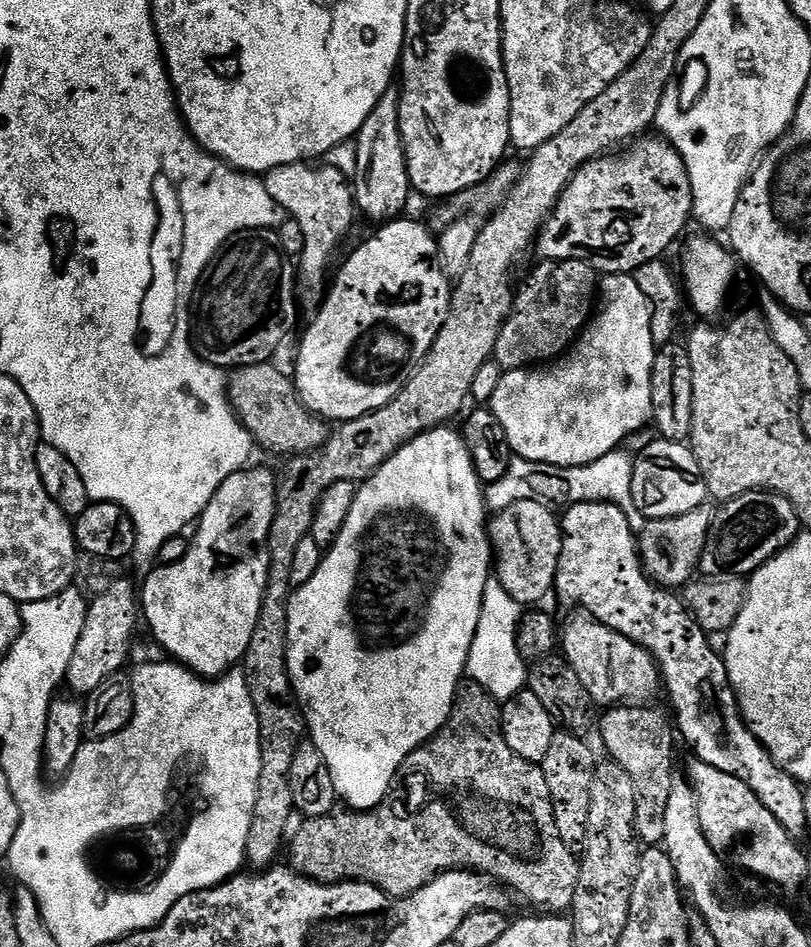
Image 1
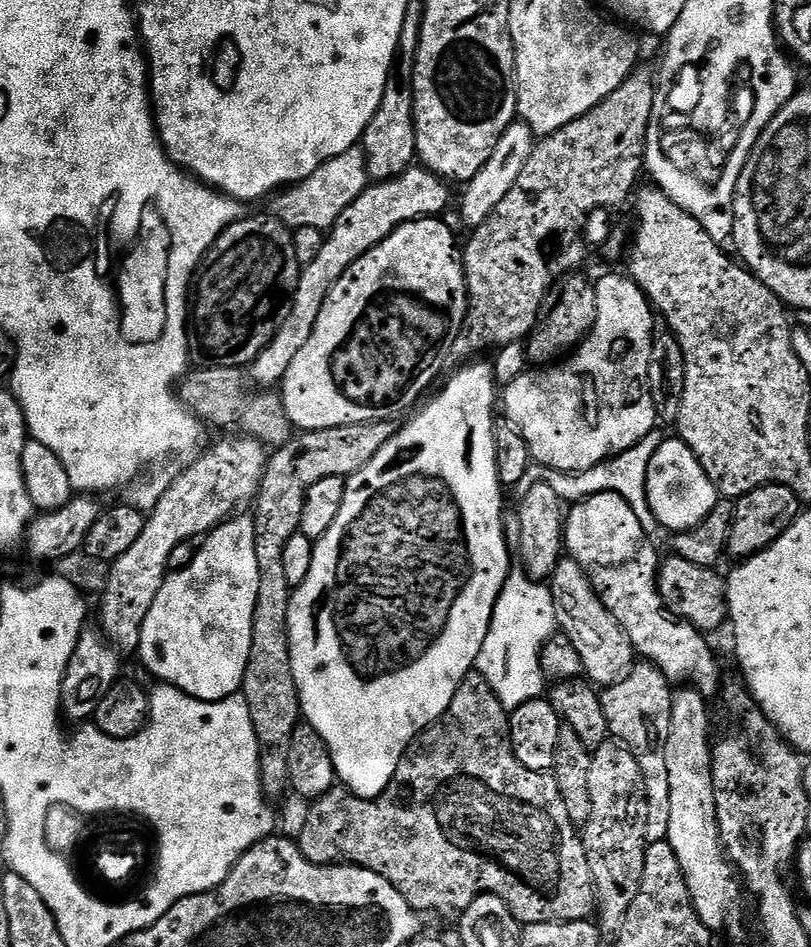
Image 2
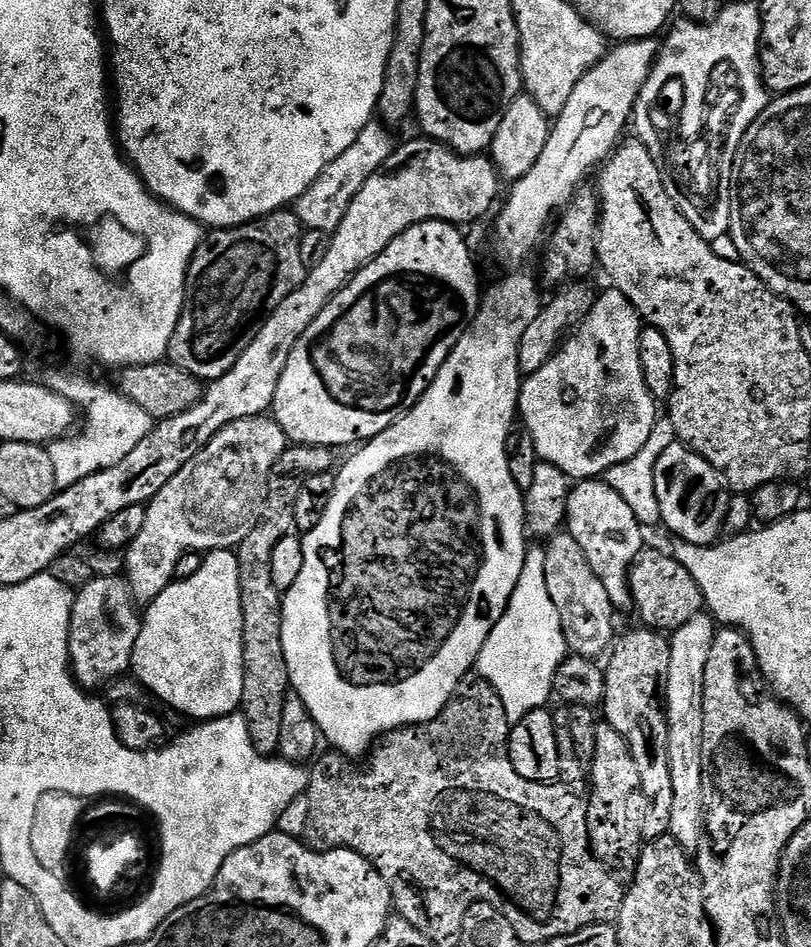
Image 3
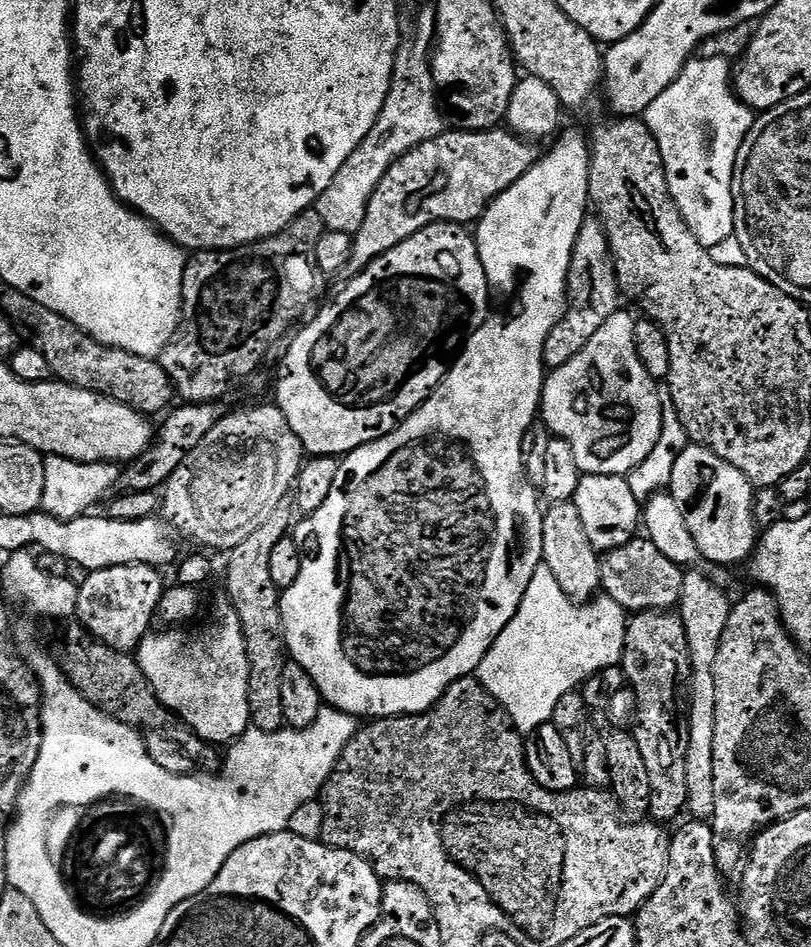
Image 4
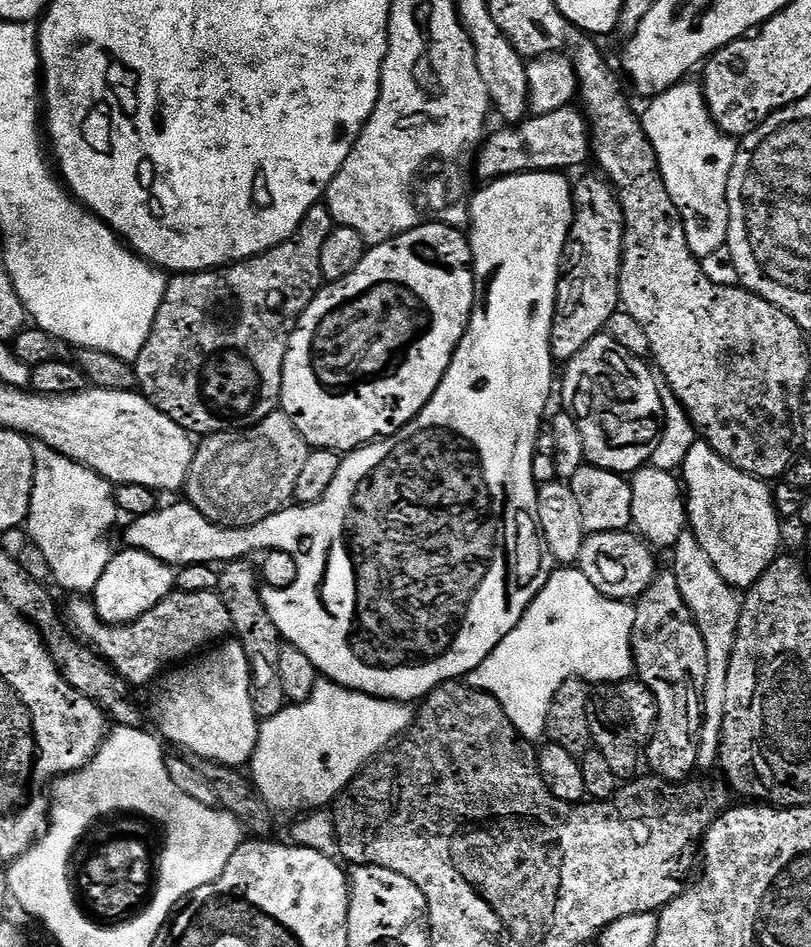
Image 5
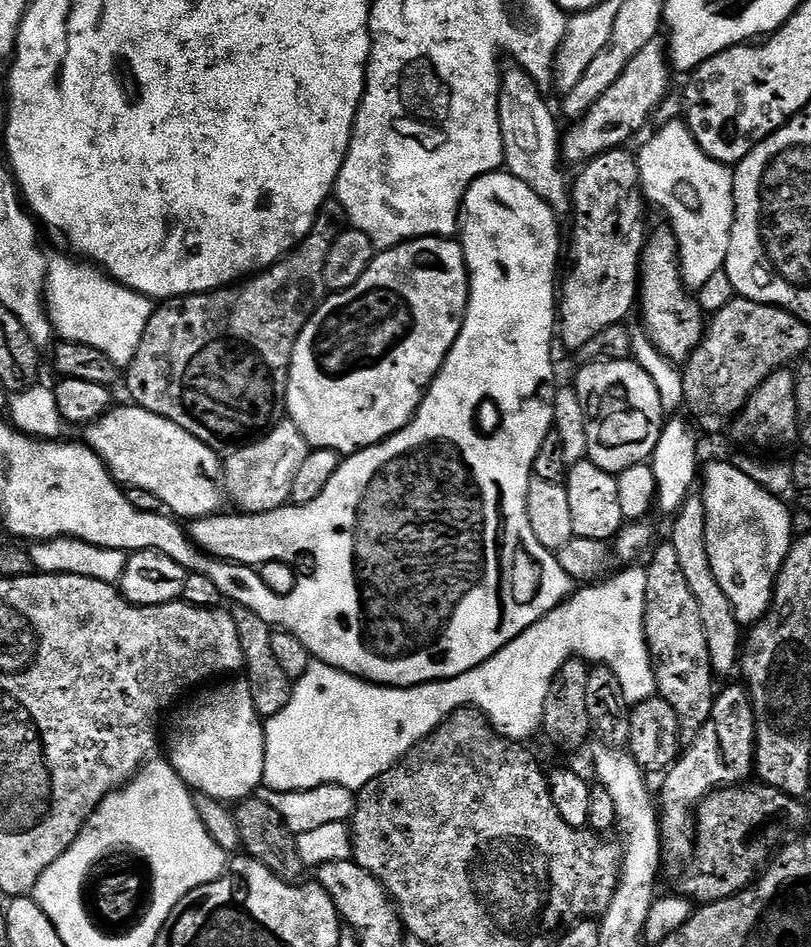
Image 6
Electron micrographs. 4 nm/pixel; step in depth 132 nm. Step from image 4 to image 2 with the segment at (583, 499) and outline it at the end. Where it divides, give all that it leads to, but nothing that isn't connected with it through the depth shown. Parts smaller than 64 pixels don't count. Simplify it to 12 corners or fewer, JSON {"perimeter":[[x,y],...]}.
{"perimeter":[[613,492],[567,509],[564,548],[635,655],[705,698],[705,633],[665,606],[661,557]]}

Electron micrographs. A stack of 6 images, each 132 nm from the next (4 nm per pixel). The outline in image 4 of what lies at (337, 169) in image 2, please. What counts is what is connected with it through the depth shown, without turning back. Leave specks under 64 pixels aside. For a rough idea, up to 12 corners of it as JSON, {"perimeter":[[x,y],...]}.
{"perimeter":[[433,13],[396,57],[376,125],[314,212],[354,234],[389,166],[445,131]]}

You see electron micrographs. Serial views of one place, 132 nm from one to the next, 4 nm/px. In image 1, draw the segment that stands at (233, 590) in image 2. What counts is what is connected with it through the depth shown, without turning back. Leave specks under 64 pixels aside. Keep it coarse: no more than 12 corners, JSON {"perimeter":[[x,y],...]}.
{"perimeter":[[278,476],[218,486],[188,553],[138,596],[205,678],[243,661],[270,574]]}

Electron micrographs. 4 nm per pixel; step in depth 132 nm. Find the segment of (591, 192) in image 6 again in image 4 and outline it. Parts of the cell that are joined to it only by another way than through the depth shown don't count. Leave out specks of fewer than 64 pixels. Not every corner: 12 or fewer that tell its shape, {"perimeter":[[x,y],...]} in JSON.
{"perimeter":[[585,219],[564,315],[544,343],[561,368],[621,307],[599,219]]}

